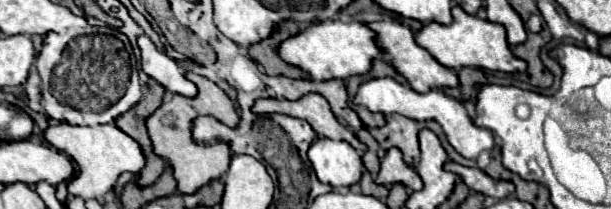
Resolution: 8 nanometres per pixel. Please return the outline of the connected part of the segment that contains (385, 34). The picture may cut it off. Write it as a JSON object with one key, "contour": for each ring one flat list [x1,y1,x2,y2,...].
{"contour":[[383,19,375,21,375,23,369,23,369,27,377,33,377,43,383,49,383,53,391,55,393,67,409,81,409,85,417,93,429,93,431,89,459,87,459,75,457,75,457,71,441,65,427,49,423,49,421,45,417,45,415,37,413,37,413,31,411,31,406,23,392,19]]}

